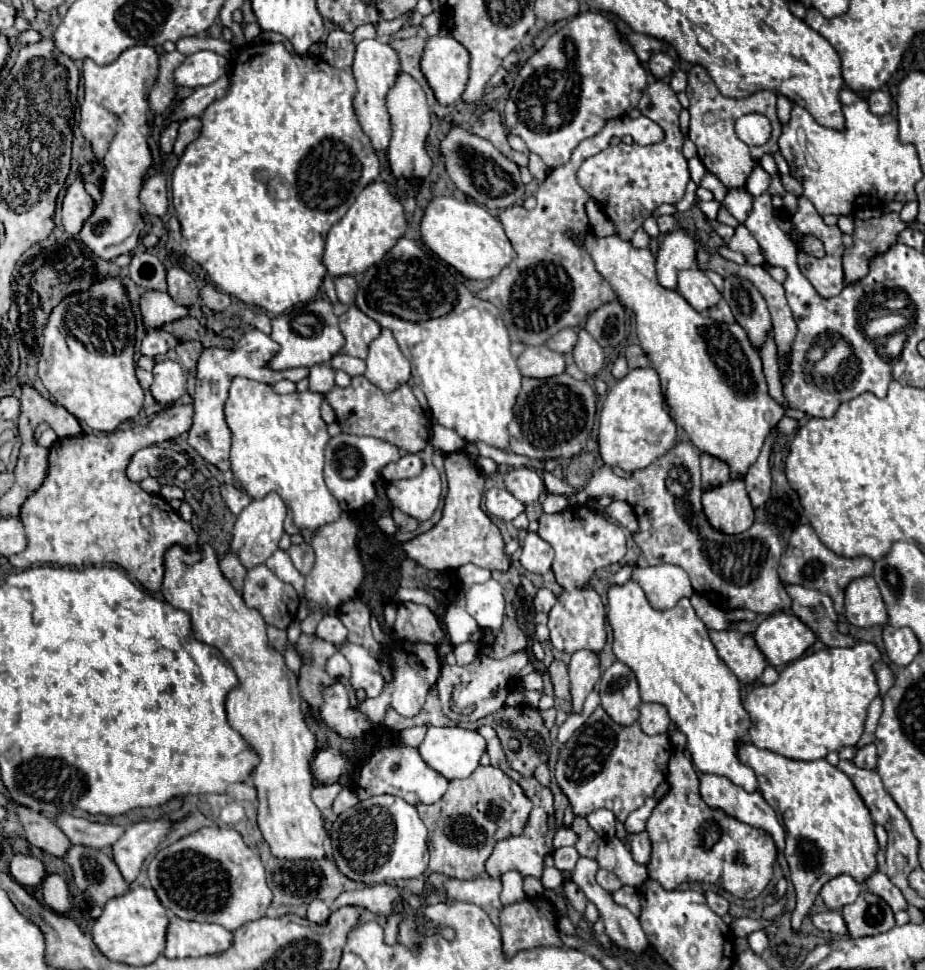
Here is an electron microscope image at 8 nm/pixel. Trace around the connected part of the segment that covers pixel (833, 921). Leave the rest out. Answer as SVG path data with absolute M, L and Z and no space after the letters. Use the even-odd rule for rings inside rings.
M823 911L823 913L815 913L811 915L813 925L821 931L829 931L833 935L847 935L847 923L843 919L843 915L839 911Z

